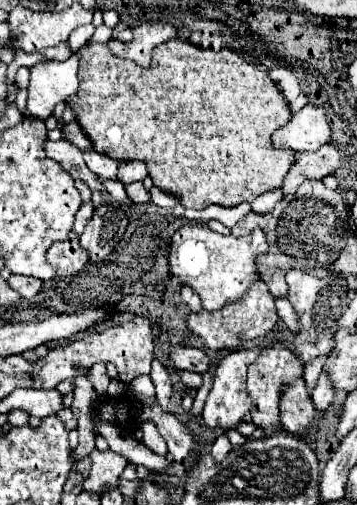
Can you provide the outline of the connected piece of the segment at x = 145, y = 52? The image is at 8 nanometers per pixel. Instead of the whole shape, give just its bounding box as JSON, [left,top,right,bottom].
[109,21,177,67]

